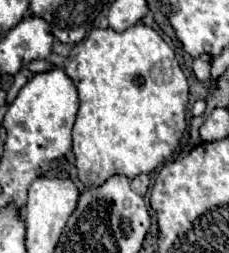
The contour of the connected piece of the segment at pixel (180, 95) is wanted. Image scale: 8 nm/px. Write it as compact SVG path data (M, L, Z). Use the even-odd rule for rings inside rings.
M135 24L123 32L115 32L111 28L105 28L105 30L91 30L89 36L85 40L81 40L79 44L75 44L65 60L65 66L63 66L65 74L73 80L75 88L77 88L77 94L79 94L79 112L77 112L77 118L75 118L75 126L73 126L73 154L75 154L75 164L77 164L77 172L79 172L79 180L85 184L85 186L101 186L103 182L107 182L111 176L115 174L123 174L127 178L135 178L137 174L145 172L153 172L155 168L159 168L167 158L171 158L171 154L179 148L181 144L181 136L183 136L183 130L185 130L186 124L186 112L188 106L189 86L187 80L185 80L185 74L175 58L175 52L165 44L165 40L149 26L145 24Z

